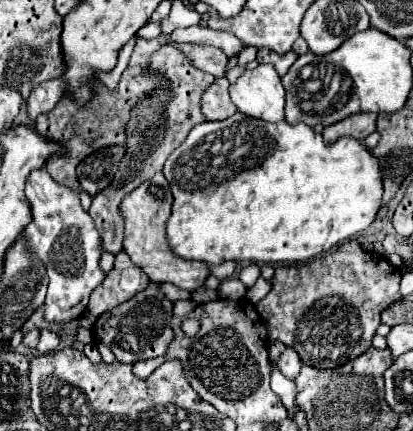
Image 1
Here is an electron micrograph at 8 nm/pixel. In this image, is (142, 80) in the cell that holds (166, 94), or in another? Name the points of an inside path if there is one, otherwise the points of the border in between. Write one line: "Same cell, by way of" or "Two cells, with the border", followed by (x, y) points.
Two cells, with the border (133, 107), (143, 97), (146, 97), (148, 93), (152, 93), (158, 88), (160, 84), (164, 84), (162, 76), (147, 69), (152, 55)

